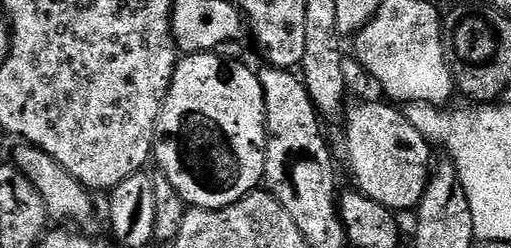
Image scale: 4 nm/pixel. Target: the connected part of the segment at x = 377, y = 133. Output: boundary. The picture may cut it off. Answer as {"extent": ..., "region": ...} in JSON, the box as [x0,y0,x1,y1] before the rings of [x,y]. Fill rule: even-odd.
{"extent":[342,103,432,214],"region":[[[389,103],[358,104],[346,116],[346,137],[342,140],[342,148],[346,151],[346,164],[354,175],[357,191],[363,192],[368,198],[380,202],[386,208],[393,208],[395,213],[402,214],[405,208],[417,209],[422,201],[426,183],[432,171],[432,145],[423,136],[423,129],[413,124],[406,116],[401,116]]]}

